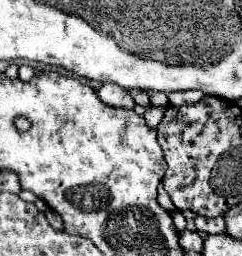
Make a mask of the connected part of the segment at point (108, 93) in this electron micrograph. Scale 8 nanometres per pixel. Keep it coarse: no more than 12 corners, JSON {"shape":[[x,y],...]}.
{"shape":[[104,83],[98,97],[110,107],[134,109],[128,91],[114,83]]}

